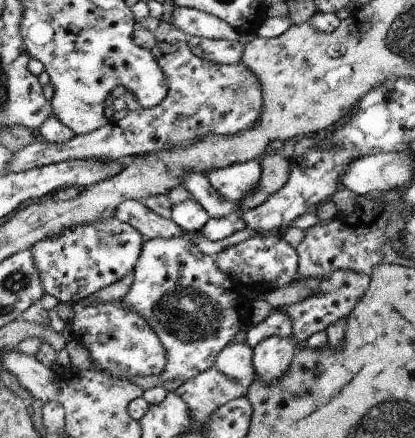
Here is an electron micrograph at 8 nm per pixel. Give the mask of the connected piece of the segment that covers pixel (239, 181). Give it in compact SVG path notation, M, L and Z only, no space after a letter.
M248 160L206 171L205 178L216 194L224 197L226 201L239 202L257 186L259 173L259 162Z

